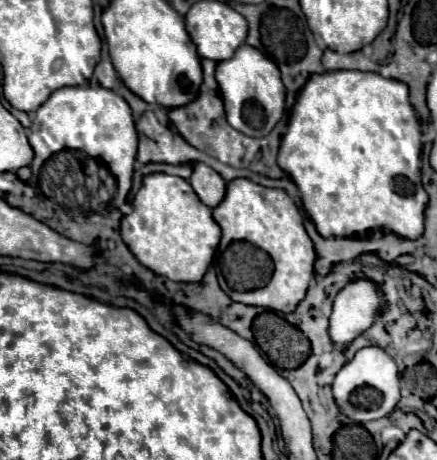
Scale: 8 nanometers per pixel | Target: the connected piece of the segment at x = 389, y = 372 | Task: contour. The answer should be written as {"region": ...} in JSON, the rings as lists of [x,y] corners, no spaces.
{"region":[[[379,346],[359,350],[333,380],[333,398],[339,410],[355,422],[367,422],[387,416],[399,402],[399,372],[393,358]]]}

